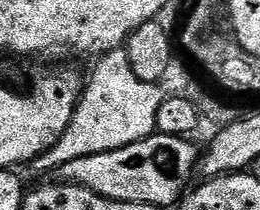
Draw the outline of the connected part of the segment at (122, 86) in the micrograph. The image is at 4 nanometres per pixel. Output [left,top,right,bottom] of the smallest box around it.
[27,48,163,178]

